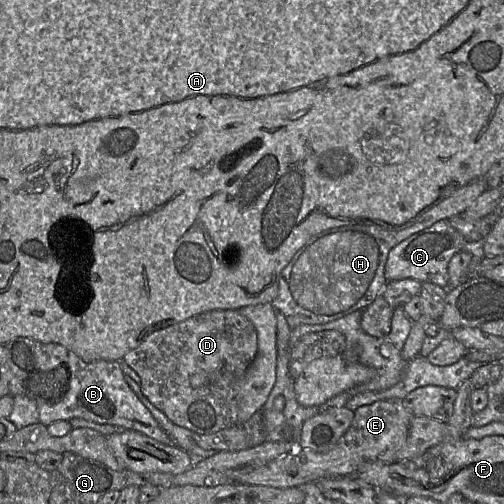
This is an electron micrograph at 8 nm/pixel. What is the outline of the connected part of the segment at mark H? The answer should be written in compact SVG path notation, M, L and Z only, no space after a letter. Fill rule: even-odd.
M474 179L456 189L450 196L425 212L414 224L403 229L390 229L379 224L353 224L332 228L316 236L302 250L298 251L279 276L278 295L271 302L276 311L281 312L290 327L303 324L321 324L341 318L371 304L387 283L385 264L390 250L409 236L432 226L442 219L461 215L468 205L488 188L486 179Z

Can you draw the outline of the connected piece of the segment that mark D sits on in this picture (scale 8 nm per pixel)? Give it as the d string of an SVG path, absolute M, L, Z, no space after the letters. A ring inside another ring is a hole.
M215 309L152 332L122 359L140 376L140 388L150 402L175 424L207 434L236 424L239 379L257 349L256 328L239 309ZM197 370L206 371L210 382L195 388L189 378Z

